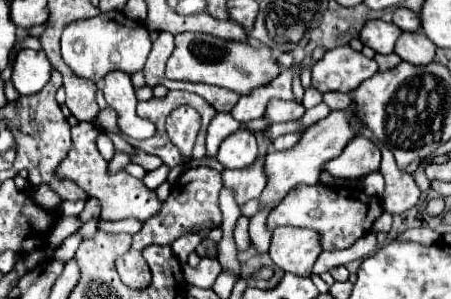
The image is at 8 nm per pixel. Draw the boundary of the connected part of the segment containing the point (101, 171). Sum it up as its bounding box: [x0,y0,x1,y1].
[57,122,163,220]

